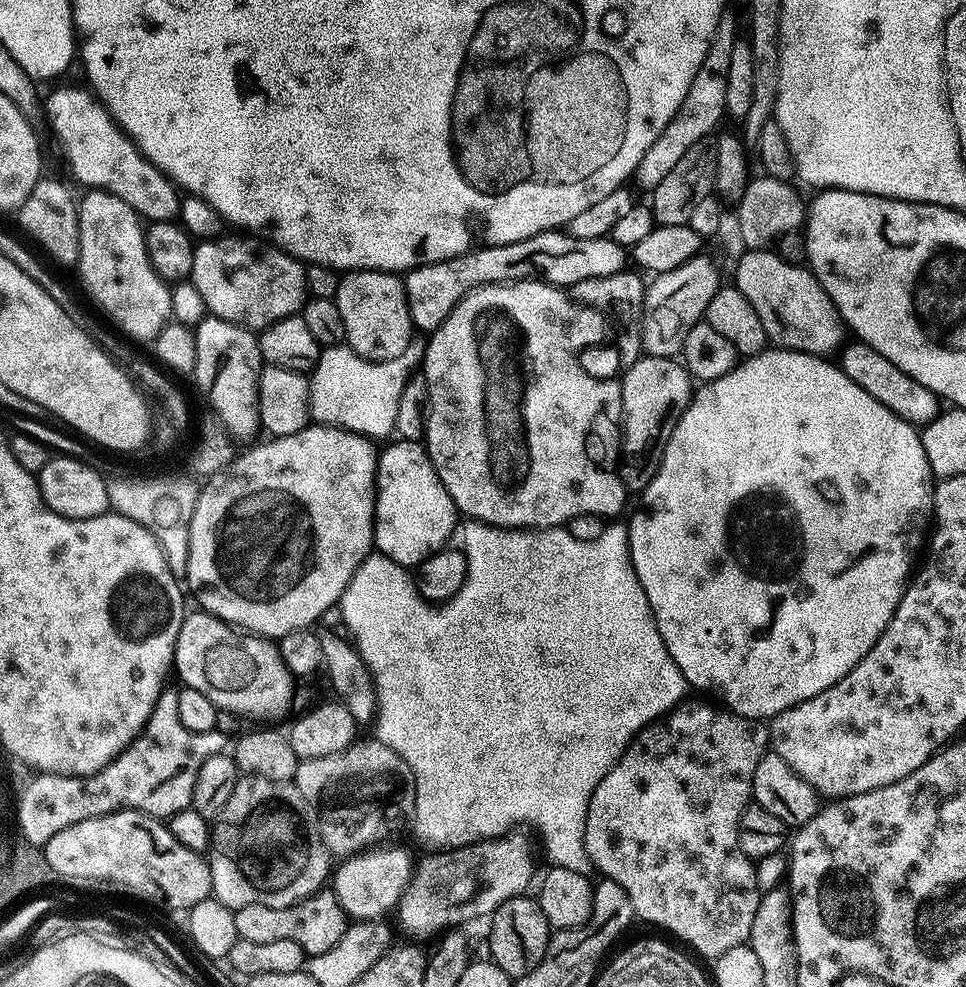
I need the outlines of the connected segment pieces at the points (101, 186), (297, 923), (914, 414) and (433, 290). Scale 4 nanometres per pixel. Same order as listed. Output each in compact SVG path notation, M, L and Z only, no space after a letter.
M56 88L49 94L48 101L45 99L42 104L43 111L48 111L52 136L73 178L89 189L122 198L122 202L126 202L126 206L133 208L145 221L176 220L180 215L182 196L175 184L149 162L95 93L84 88Z
M328 886L285 908L255 904L235 909L235 913L239 939L246 942L278 942L281 938L290 938L290 942L298 942L309 957L326 954L326 950L330 950L330 946L336 945L338 938L342 938L350 923L350 917L344 913L335 891Z
M848 342L839 349L838 363L840 368L850 378L850 382L858 382L870 398L878 398L882 406L886 406L894 414L898 414L903 420L907 420L913 426L923 426L931 422L942 411L941 401L922 382L914 382L910 374L898 370L890 358L882 358L878 350L874 350L868 344Z
M527 243L489 244L476 246L461 256L442 262L420 264L403 277L406 298L411 305L410 318L413 325L424 334L431 334L444 319L462 302L462 298L475 288L485 288L487 284L506 284L515 281L520 260L525 258Z

